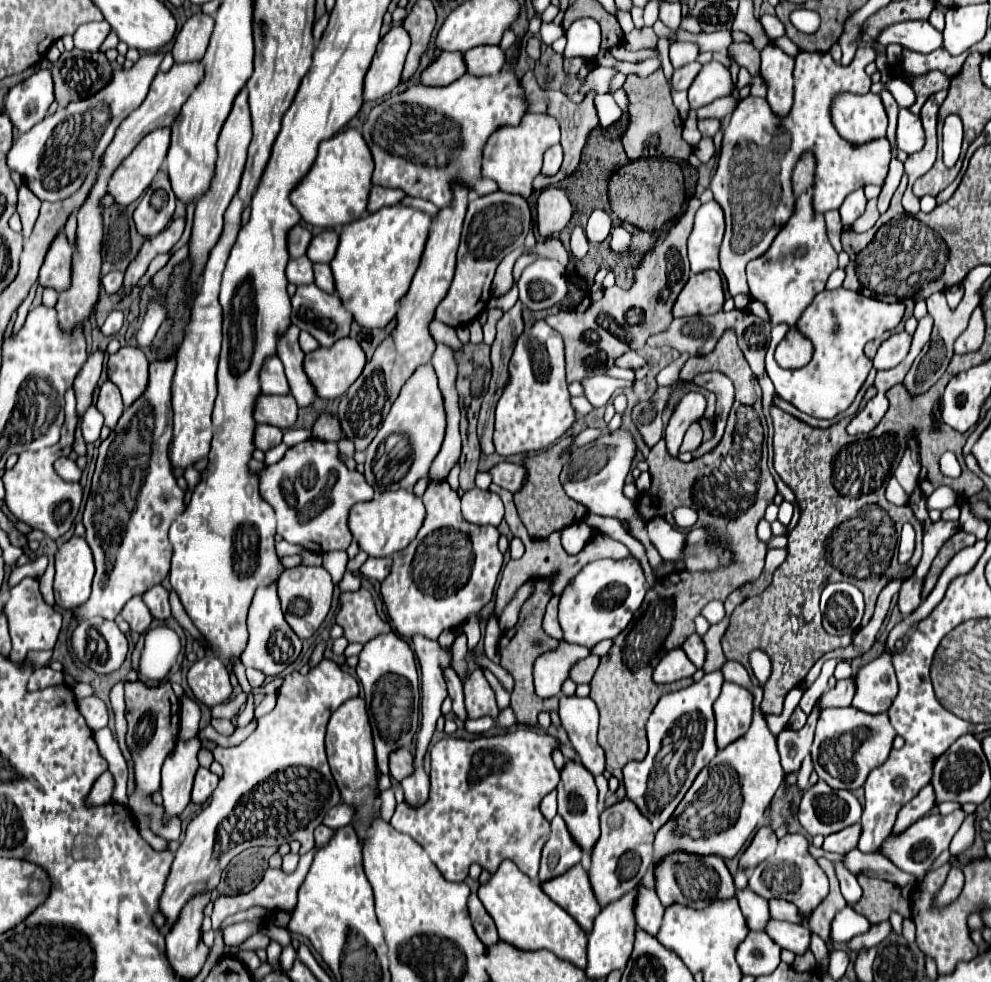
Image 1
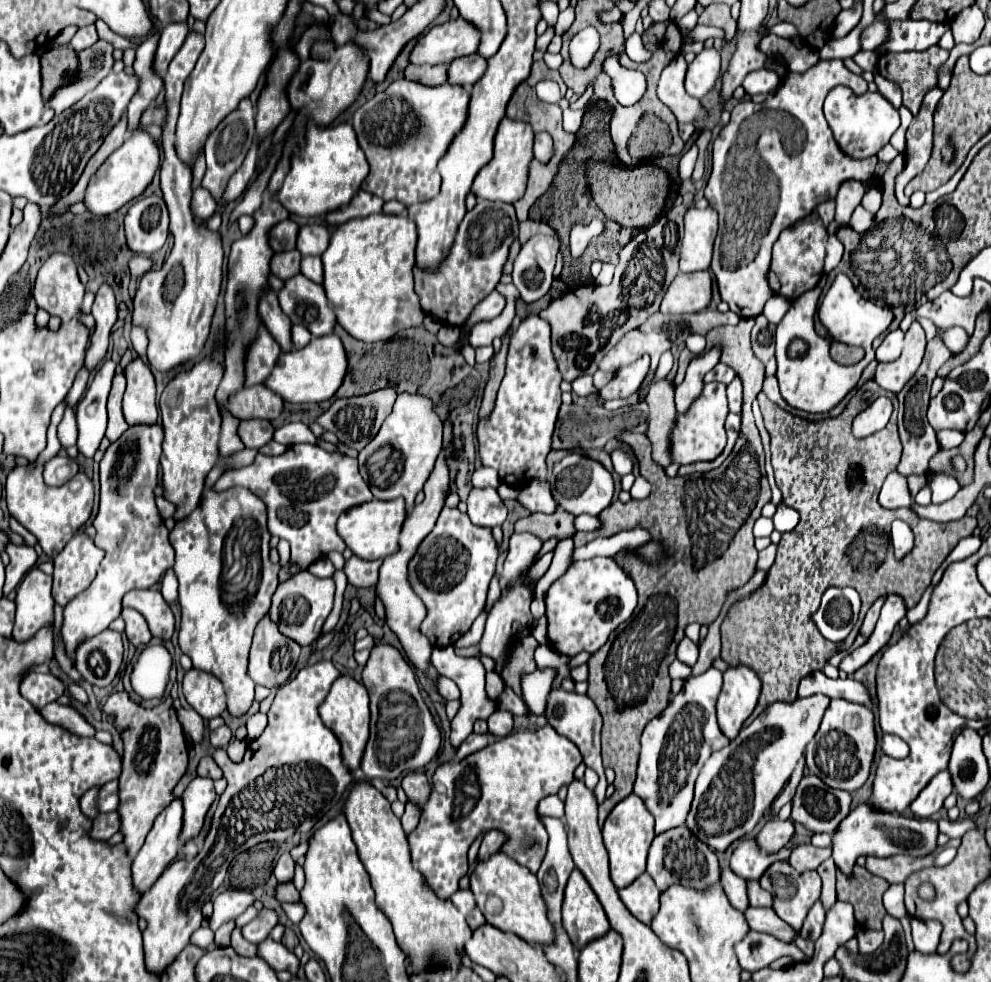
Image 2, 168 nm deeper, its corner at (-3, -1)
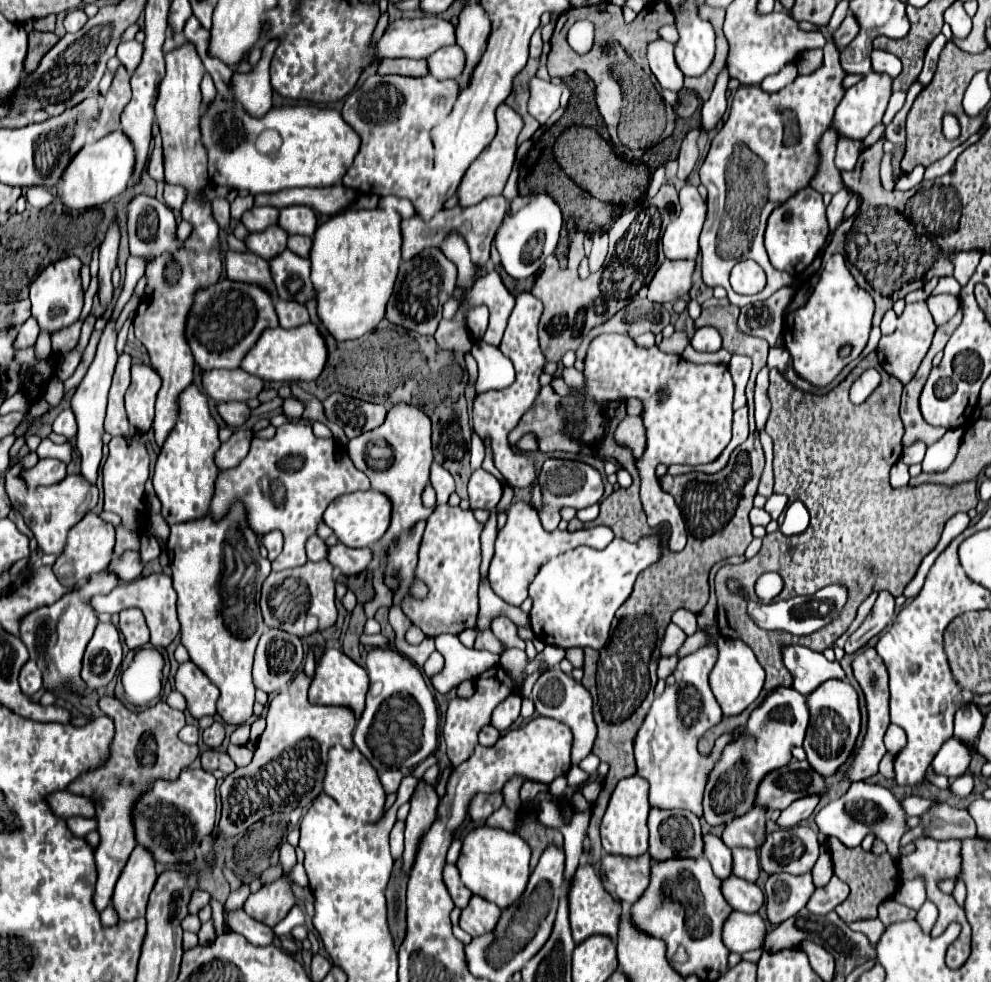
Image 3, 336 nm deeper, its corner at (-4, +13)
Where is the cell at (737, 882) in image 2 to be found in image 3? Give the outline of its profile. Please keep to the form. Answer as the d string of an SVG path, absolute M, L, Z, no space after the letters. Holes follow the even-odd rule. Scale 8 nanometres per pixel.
M704 833L702 841L704 841L704 857L710 861L714 875L718 879L730 875L732 857L730 857L730 849L722 843L722 839L712 833Z

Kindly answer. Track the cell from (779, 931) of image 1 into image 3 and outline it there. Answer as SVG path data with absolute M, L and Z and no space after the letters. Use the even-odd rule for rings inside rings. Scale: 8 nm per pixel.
M736 875L722 879L722 895L732 909L744 913L758 913L764 905L764 893L760 887L746 879L738 879Z

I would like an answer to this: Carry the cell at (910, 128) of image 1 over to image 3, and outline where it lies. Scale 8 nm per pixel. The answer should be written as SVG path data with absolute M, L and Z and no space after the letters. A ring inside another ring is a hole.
M902 91L892 93L890 103L888 103L888 107L886 107L886 113L884 113L884 119L882 119L882 123L884 123L884 125L888 125L888 123L892 121L892 117L894 117L894 115L896 115L896 113L902 109L904 99L906 99L906 93L902 93Z

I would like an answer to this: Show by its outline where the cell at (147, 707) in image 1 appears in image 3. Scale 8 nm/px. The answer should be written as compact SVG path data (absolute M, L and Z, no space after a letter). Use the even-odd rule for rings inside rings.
M102 697L102 711L112 717L116 735L110 745L108 761L102 767L90 769L82 773L68 785L68 791L74 795L82 795L94 801L96 807L96 831L100 835L100 843L94 849L98 881L94 889L94 907L96 911L104 911L110 903L114 885L124 869L134 845L134 829L130 825L130 809L138 795L154 781L154 779L174 779L178 773L194 763L200 755L198 745L186 745L178 739L178 731L186 725L184 713L168 707L164 701L158 701L154 707L142 713L128 711L118 699Z

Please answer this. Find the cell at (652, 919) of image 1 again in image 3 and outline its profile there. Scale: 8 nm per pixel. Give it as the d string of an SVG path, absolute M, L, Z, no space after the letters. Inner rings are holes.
M604 855L598 865L598 873L604 889L620 899L624 905L634 905L646 889L650 879L650 855L622 857L622 855Z

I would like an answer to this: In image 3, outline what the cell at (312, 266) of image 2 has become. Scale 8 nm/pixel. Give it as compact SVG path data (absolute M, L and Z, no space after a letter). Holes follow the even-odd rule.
M290 235L288 237L288 249L300 257L308 257L310 241L312 241L312 237L306 237L306 235Z

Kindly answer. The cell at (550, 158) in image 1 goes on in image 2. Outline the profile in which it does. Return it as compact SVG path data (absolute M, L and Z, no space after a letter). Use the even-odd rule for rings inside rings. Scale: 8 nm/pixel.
M537 133L535 135L535 147L533 147L535 159L541 163L549 163L553 157L553 139L549 133Z

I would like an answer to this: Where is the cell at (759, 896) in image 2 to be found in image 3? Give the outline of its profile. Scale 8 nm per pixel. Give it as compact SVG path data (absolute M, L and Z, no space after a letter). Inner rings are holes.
M746 847L732 849L732 873L746 881L756 881L760 875L758 869L758 853Z

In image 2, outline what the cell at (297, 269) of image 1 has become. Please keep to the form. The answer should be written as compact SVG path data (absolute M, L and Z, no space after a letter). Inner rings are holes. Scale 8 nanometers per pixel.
M285 251L275 253L271 259L271 273L283 281L301 273L301 253L299 251Z

